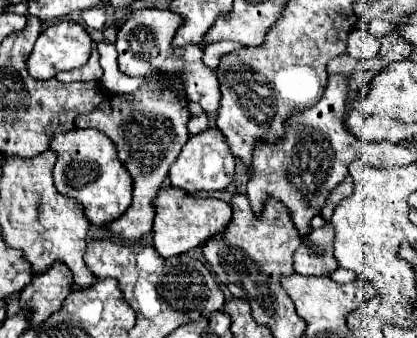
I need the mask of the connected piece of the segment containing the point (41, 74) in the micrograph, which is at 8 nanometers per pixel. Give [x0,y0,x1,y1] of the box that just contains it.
[28,21,92,79]

